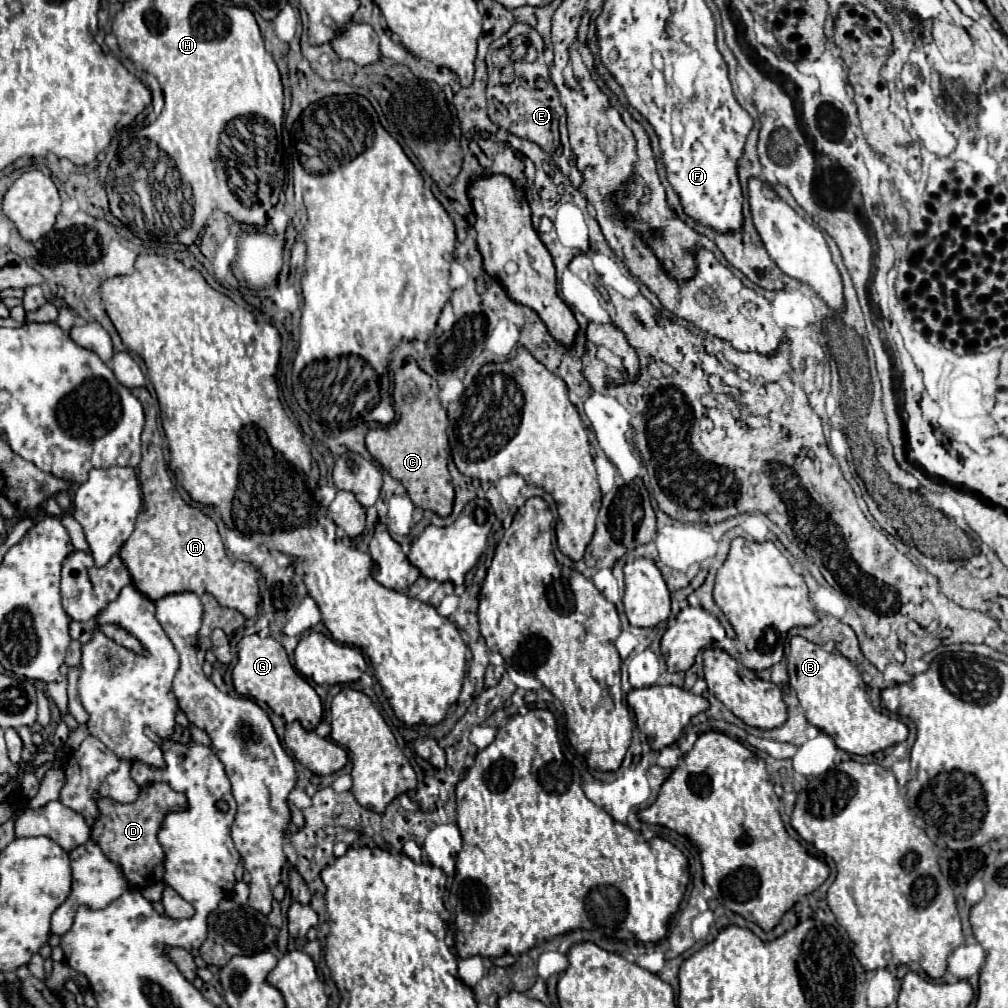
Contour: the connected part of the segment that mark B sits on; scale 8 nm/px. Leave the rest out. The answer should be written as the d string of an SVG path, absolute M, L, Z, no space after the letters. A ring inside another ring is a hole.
M794 636L790 641L787 669L788 683L806 710L808 722L832 736L838 748L866 756L908 738L908 728L900 720L872 708L860 670L842 654L826 652L822 646L808 642L802 636Z

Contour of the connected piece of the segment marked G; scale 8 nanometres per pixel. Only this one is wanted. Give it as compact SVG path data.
M260 630L254 635L244 636L238 642L238 662L232 670L234 688L242 696L266 702L274 714L286 720L286 724L298 720L306 730L314 730L322 720L322 702L316 690L298 672L294 672L294 666L283 645L270 634L271 631Z

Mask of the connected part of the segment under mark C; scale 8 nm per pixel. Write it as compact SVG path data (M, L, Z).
M408 360L394 374L394 406L400 410L400 420L384 428L372 428L366 434L366 448L372 458L400 480L412 502L422 510L432 510L438 516L448 516L454 504L454 488L448 469L449 439L446 436L448 416L438 400L438 384L428 376L416 360Z

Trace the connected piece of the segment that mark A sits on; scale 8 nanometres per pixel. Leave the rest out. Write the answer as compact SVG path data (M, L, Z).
M134 388L132 394L142 402L146 414L142 432L142 462L138 466L138 478L146 508L138 514L134 532L120 548L120 558L128 566L134 578L134 586L150 600L160 600L176 592L202 594L206 590L214 594L214 598L218 598L222 606L234 608L246 618L254 618L260 602L258 570L250 562L230 560L218 536L216 522L210 520L200 508L190 506L182 500L168 476L164 462L162 436L156 426L158 402L146 388Z

